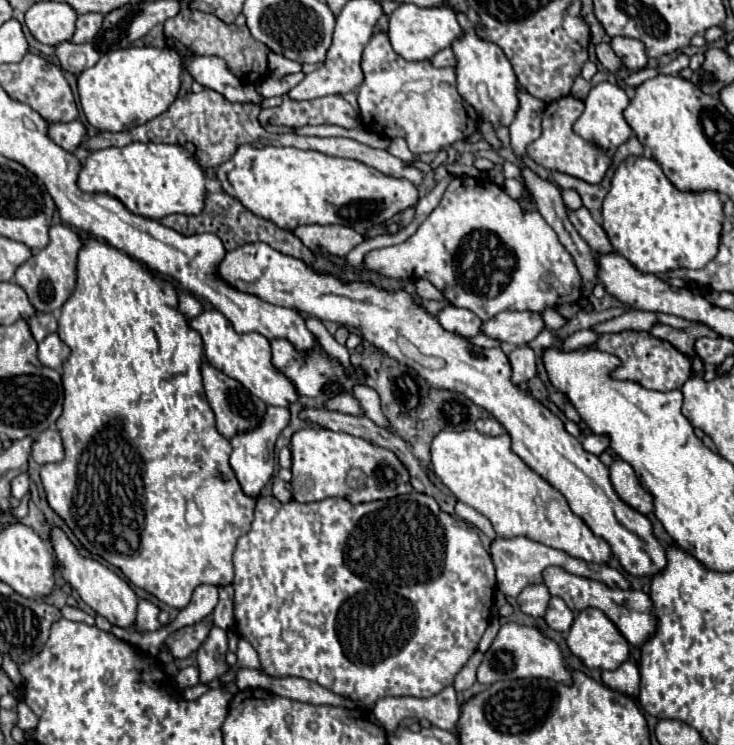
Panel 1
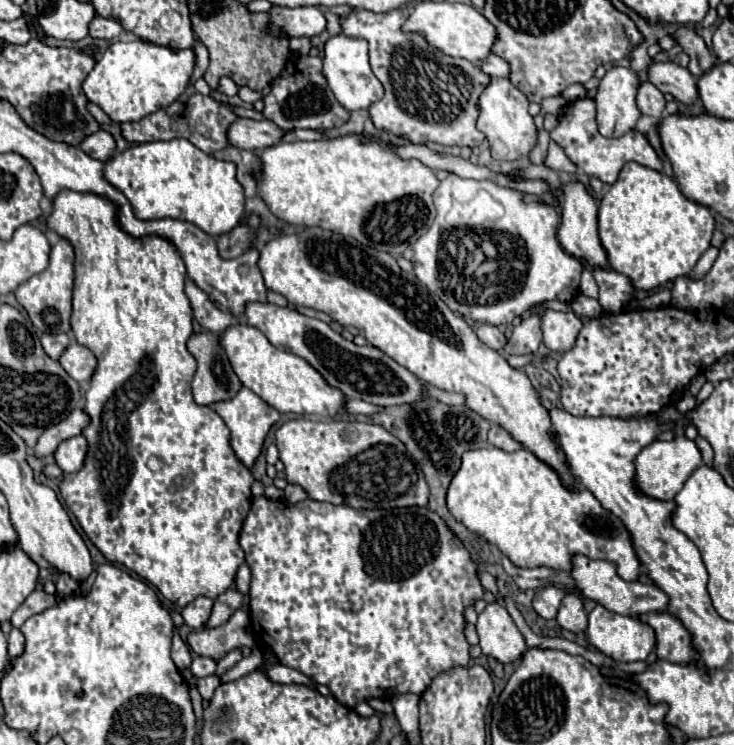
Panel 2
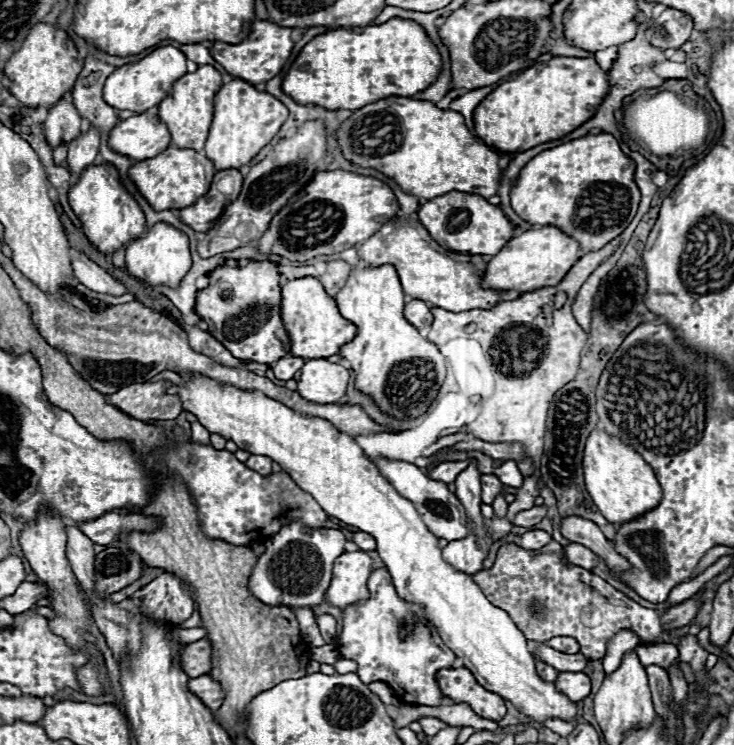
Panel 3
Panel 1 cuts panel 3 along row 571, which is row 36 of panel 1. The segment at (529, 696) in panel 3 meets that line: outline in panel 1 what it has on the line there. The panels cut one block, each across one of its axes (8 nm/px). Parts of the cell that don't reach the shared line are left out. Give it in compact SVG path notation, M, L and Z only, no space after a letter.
M400 4L390 14L390 22L388 22L388 38L392 42L392 48L404 60L428 60L438 50L448 48L452 40L460 36L460 32L462 30L456 20L456 14L448 6L418 8L414 4Z

